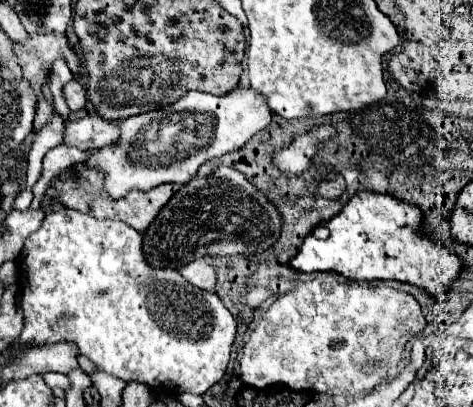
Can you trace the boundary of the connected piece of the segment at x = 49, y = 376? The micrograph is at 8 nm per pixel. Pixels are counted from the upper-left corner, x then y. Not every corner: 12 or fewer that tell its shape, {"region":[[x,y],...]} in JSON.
{"region":[[59,372],[43,374],[49,388],[69,388],[67,376]]}

